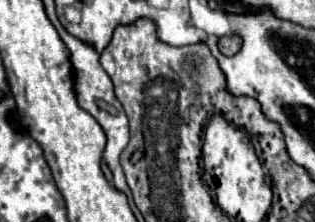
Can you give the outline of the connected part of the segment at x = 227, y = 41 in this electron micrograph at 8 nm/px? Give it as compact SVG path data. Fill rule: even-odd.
M233 34L233 36L223 36L223 38L219 38L217 46L219 46L221 54L233 56L233 54L237 54L237 52L241 50L241 36L237 36L237 34Z

